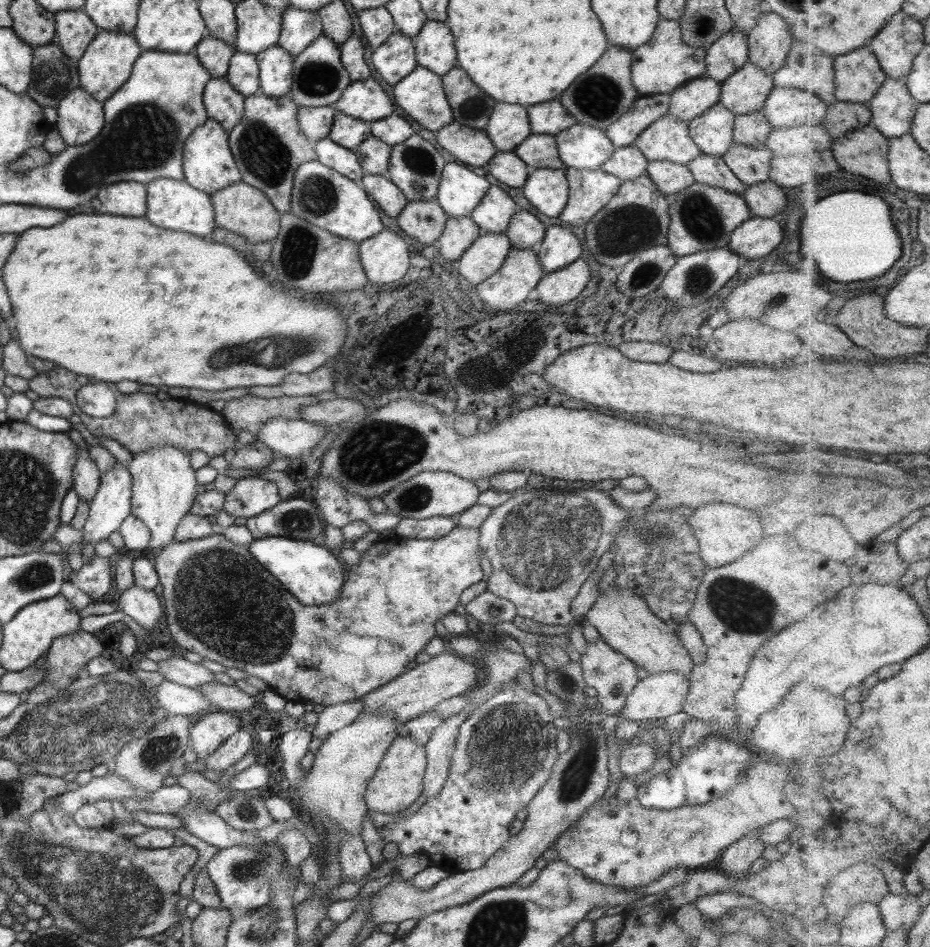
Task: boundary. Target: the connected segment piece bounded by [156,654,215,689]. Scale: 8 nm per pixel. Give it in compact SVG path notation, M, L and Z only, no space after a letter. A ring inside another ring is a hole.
M181 654L157 661L156 671L163 676L163 681L171 681L193 689L215 680L209 670L199 663L187 661Z

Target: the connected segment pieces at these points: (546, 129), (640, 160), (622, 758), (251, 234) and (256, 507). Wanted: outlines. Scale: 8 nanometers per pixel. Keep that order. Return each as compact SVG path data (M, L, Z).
M543 102L527 106L530 132L539 135L554 135L567 130L576 120L563 108L559 102Z
M634 144L616 147L611 156L600 166L607 174L616 176L621 183L635 180L646 174L648 160L637 150Z
M643 742L637 746L625 747L618 757L618 766L624 778L634 781L639 787L639 783L647 783L655 771L652 770L653 760L656 754Z
M235 182L210 195L214 212L214 223L249 240L249 242L270 242L278 233L280 213L268 202L268 198L257 188L244 182Z
M249 477L239 480L225 494L222 509L231 516L246 519L273 508L280 501L274 483L261 480L259 477Z

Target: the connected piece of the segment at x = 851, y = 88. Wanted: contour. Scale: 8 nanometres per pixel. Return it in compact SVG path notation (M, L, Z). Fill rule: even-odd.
M869 44L837 57L835 72L836 97L845 102L869 104L889 77Z

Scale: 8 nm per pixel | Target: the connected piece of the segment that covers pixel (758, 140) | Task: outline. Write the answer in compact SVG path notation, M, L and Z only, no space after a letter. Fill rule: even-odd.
M762 111L734 116L732 140L737 144L760 146L772 131Z

